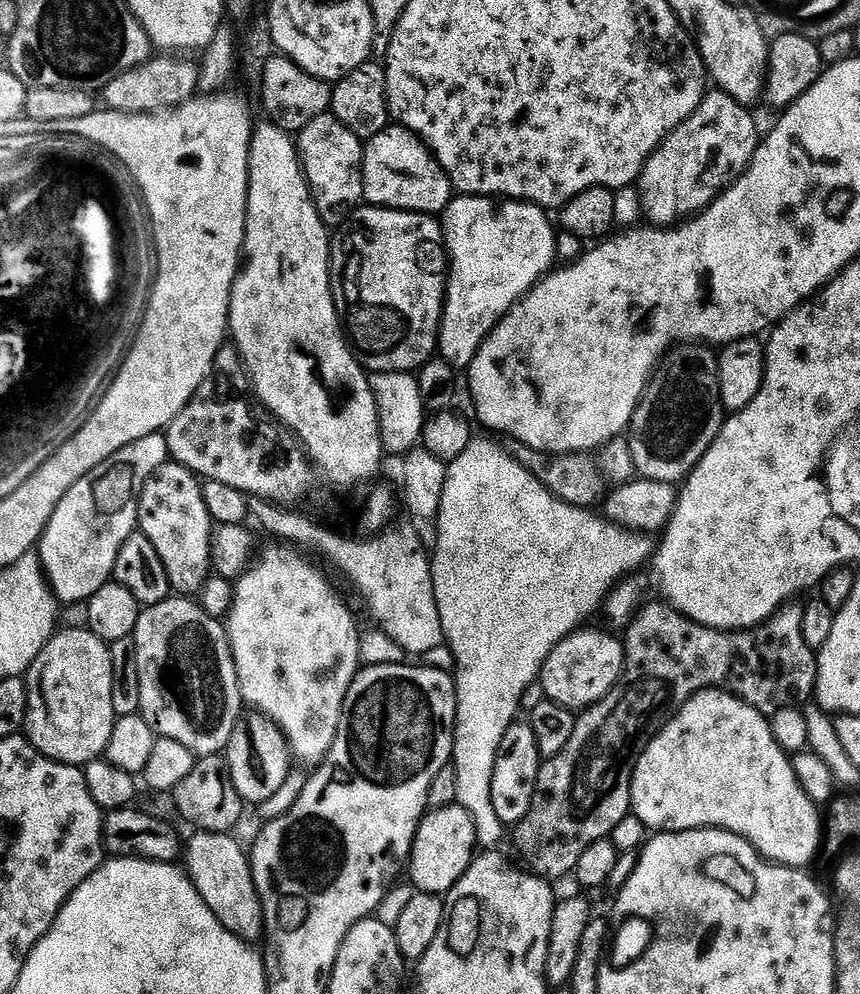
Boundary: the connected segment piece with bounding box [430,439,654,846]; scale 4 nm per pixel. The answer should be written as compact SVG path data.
M473 439L467 446L466 450L462 450L462 454L458 454L458 458L454 458L450 461L447 465L448 473L446 474L446 482L445 482L445 489L442 491L442 498L441 498L441 506L440 506L440 521L438 522L438 544L436 551L431 553L431 566L432 566L432 578L433 578L433 586L434 586L434 598L437 600L437 608L438 608L438 617L441 618L442 630L444 631L444 639L446 641L446 648L449 648L452 651L452 660L456 663L456 668L454 667L454 679L456 682L456 729L454 730L454 734L452 735L452 759L450 761L450 767L456 777L456 785L458 786L458 794L456 795L456 803L460 805L460 807L466 809L472 816L472 821L474 822L474 826L476 827L476 839L479 841L481 845L484 846L496 846L500 839L503 838L504 832L506 832L506 826L503 824L500 819L498 818L498 814L494 814L494 802L490 798L490 782L494 776L494 758L498 758L498 746L506 730L508 729L509 725L511 725L516 719L516 711L520 708L520 703L524 700L524 691L527 690L528 687L535 685L537 683L538 677L540 675L540 671L542 670L542 666L546 662L546 658L550 654L550 650L554 650L554 646L558 646L558 642L562 642L568 637L569 634L572 632L577 631L585 623L584 620L587 616L592 616L595 612L599 613L601 609L604 607L605 600L608 599L609 592L612 591L613 588L616 587L617 584L621 583L625 578L631 577L633 575L632 571L635 568L640 568L649 563L654 555L654 544L652 544L647 535L629 531L627 528L621 528L617 524L613 524L607 518L601 518L599 515L598 517L595 516L595 511L589 510L587 508L578 508L574 505L570 505L565 501L560 500L558 497L553 494L550 489L547 489L546 486L542 484L534 476L534 474L530 474L529 470L524 469L522 466L518 464L514 460L514 458L510 458L506 452L504 452L503 447L498 443L491 444L488 440L476 440Z

